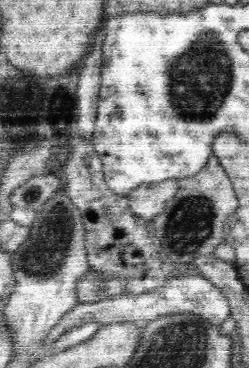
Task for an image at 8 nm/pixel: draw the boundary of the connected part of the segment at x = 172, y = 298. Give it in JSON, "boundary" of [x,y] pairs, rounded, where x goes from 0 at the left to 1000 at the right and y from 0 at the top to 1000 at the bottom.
{"boundary":[[[779,736],[723,742],[711,750],[675,753],[671,764],[622,791],[550,799],[550,802],[466,802],[434,815],[410,810],[406,818],[369,821],[369,826],[313,826],[313,834],[285,848],[257,853],[249,870],[201,897],[201,908],[169,924],[169,943],[193,951],[205,935],[261,902],[285,891],[321,886],[337,875],[398,875],[418,880],[458,880],[458,875],[570,875],[643,864],[643,859],[675,859],[707,851],[763,851],[835,870],[847,883],[880,886],[880,880],[928,859],[928,829],[912,804],[843,766],[811,745]]]}

